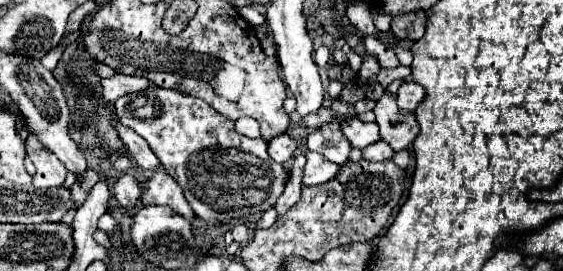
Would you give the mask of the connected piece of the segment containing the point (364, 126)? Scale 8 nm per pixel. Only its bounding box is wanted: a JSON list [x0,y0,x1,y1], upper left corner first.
[341,117,381,149]

